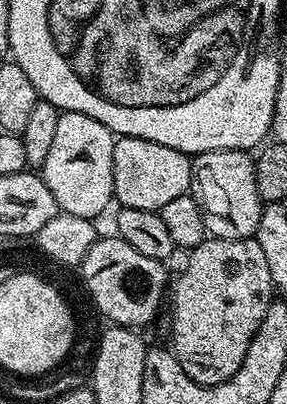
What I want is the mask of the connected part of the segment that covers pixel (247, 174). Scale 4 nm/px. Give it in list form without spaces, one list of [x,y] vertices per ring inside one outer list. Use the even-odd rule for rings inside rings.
[[[221,149],[197,154],[190,162],[190,193],[202,212],[206,232],[220,239],[254,237],[264,202],[256,191],[254,157],[244,149]]]

